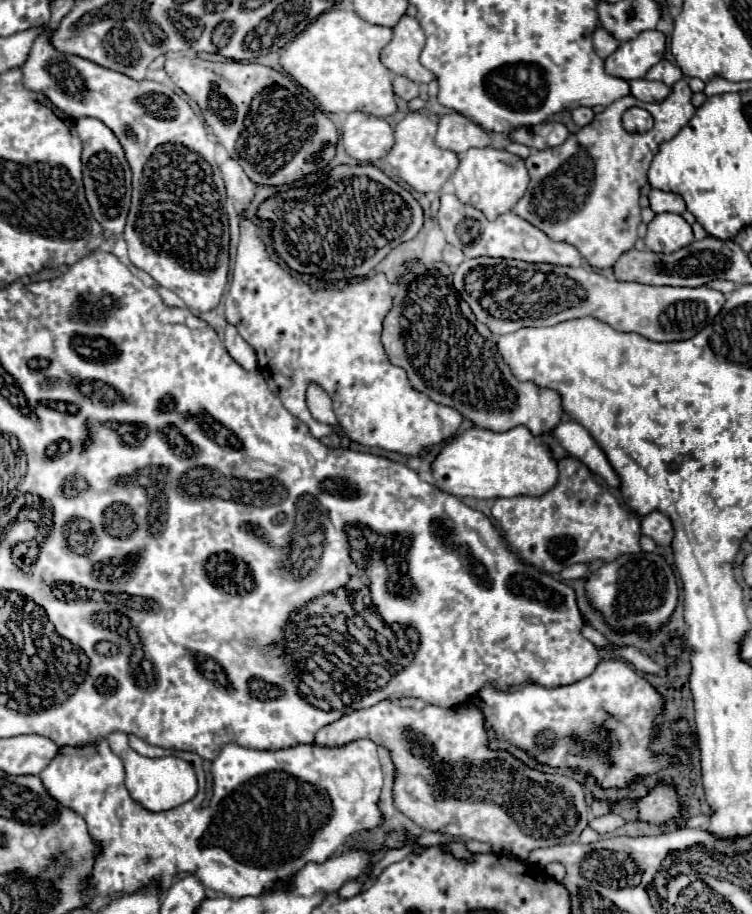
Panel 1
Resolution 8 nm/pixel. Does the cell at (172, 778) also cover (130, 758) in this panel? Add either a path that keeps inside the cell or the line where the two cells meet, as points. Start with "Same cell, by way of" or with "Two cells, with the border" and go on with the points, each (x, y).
Same cell, by way of (150, 768)

